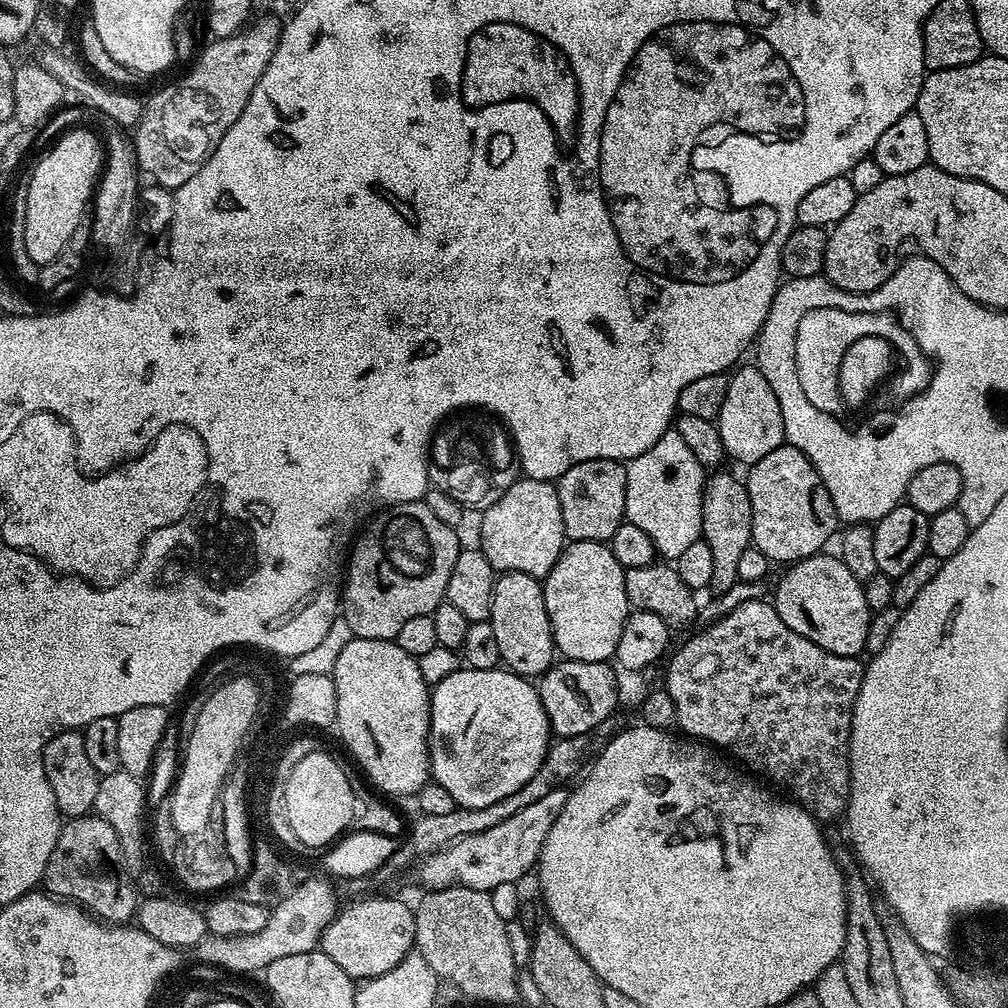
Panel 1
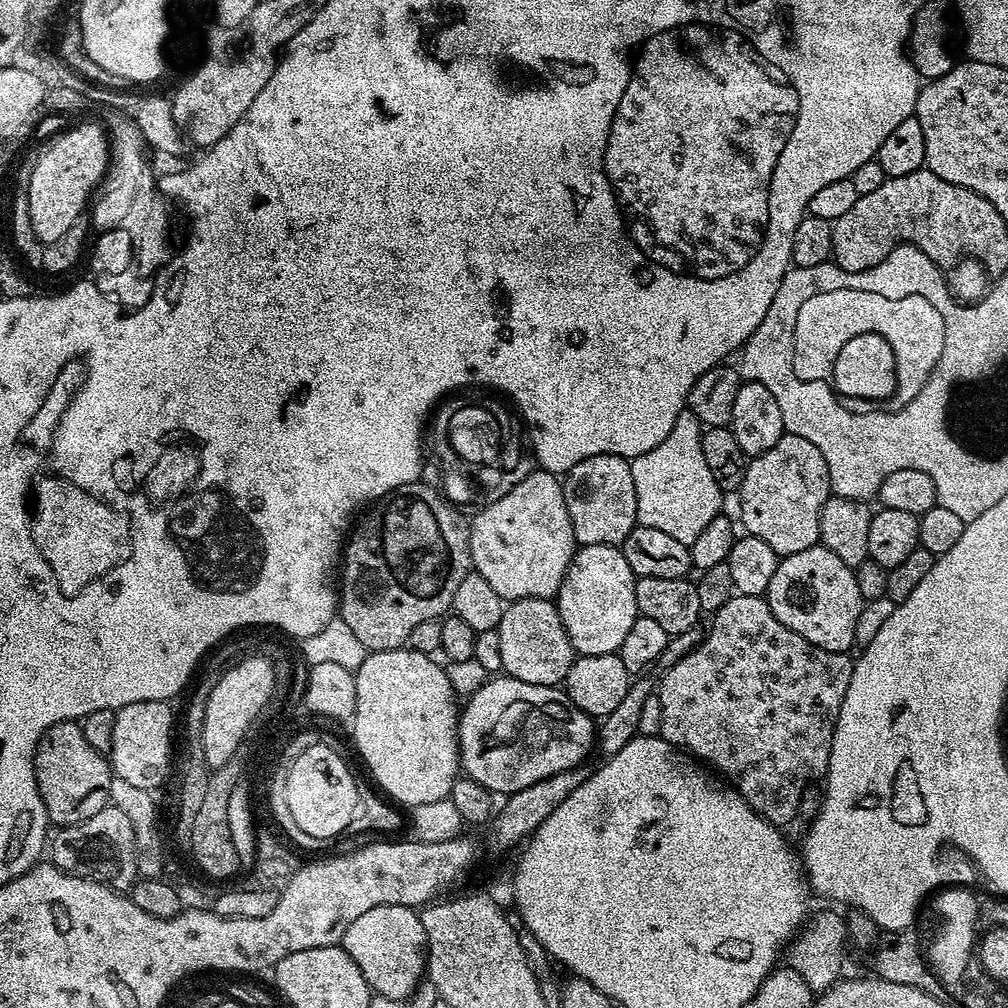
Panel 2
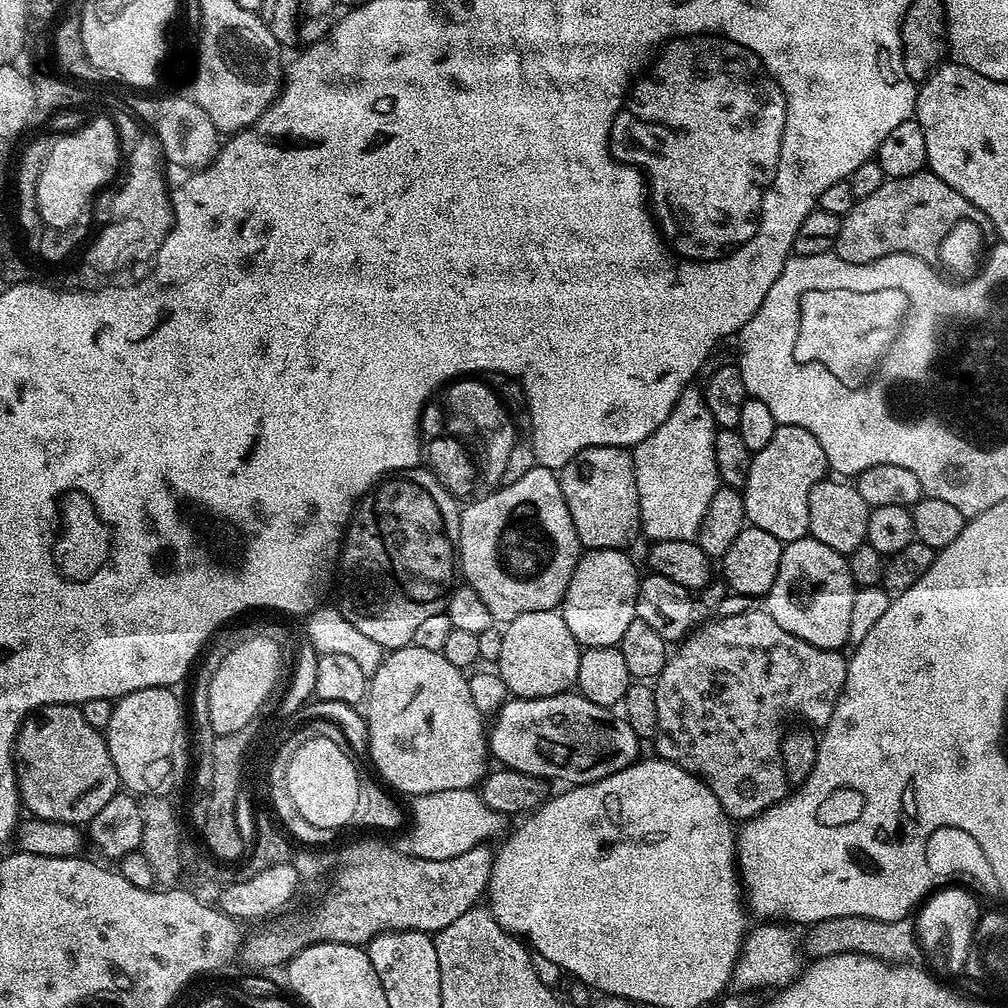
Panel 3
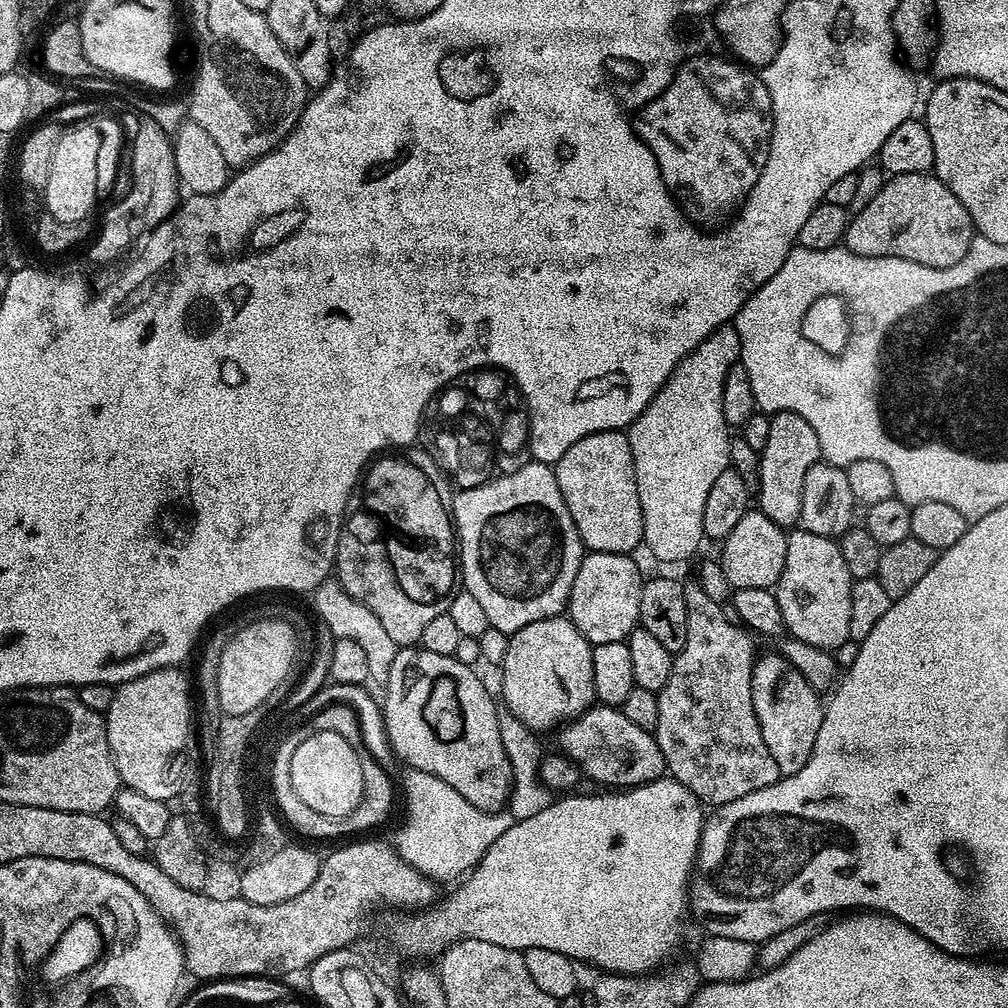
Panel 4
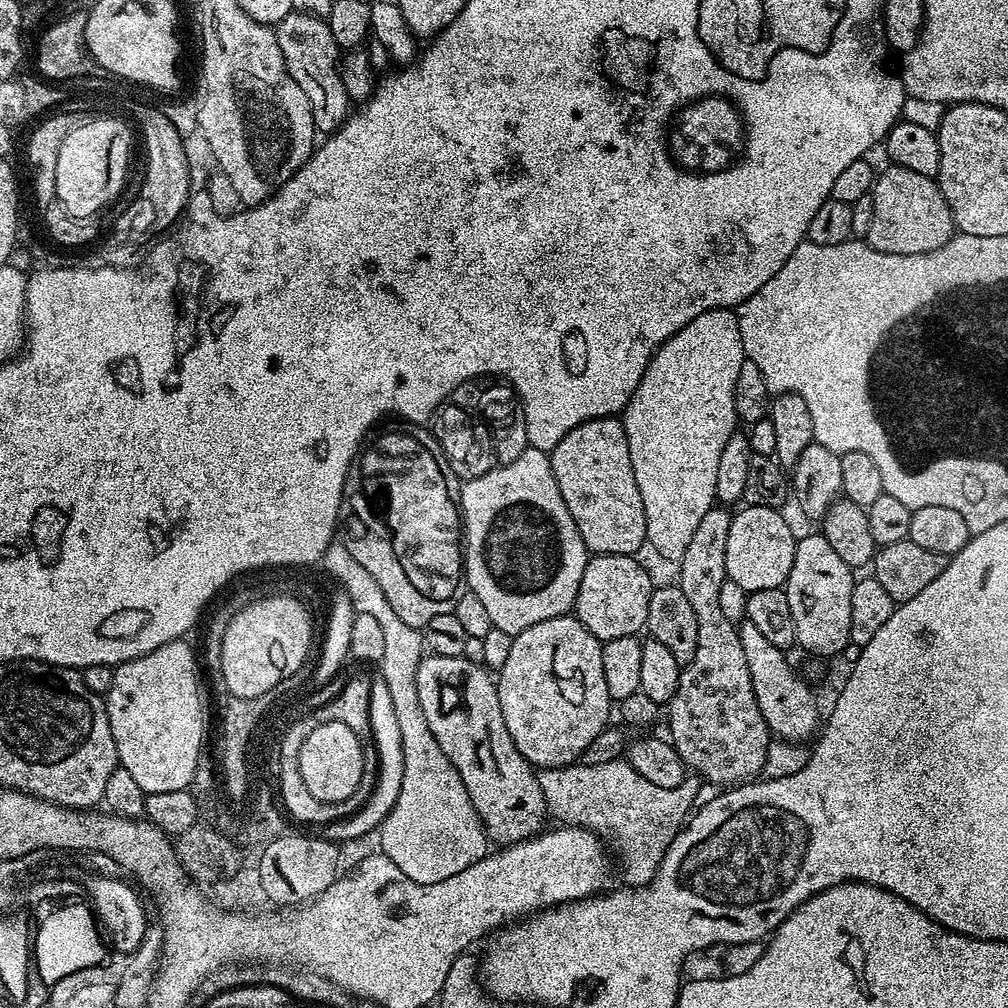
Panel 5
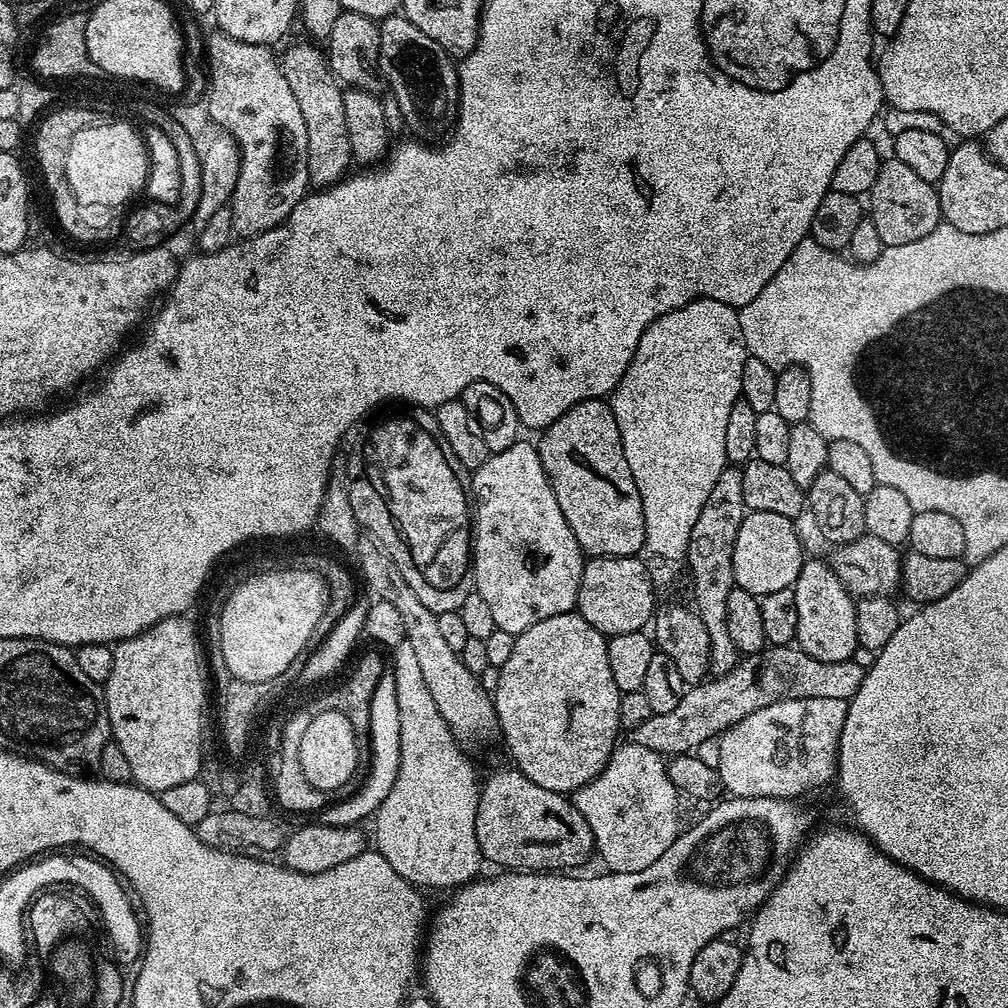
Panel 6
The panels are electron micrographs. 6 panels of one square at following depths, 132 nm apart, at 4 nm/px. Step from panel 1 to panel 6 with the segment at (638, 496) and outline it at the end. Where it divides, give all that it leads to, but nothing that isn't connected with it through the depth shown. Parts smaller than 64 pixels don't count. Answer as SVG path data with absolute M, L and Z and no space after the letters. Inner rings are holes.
M703 299L690 302L678 310L668 312L658 318L642 334L638 342L638 350L634 350L634 358L630 366L622 374L618 386L610 394L612 413L618 422L618 434L622 438L622 450L626 454L626 466L630 466L630 474L634 474L634 486L638 486L638 494L642 498L642 514L644 515L644 542L647 551L652 551L654 557L664 562L680 562L688 555L690 534L694 531L694 522L698 522L698 514L702 514L702 506L706 498L710 498L710 490L714 490L714 482L718 482L718 474L728 464L726 458L726 421L730 418L730 406L741 399L742 366L748 357L748 348L742 338L740 313L726 302Z

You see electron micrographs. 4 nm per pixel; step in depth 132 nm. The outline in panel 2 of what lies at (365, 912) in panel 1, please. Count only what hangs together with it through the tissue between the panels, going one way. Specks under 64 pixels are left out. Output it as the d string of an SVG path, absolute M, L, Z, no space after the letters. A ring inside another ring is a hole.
M401 904L374 907L347 928L340 944L354 958L369 988L377 995L405 1000L421 983L426 968L427 936L420 915L413 908Z

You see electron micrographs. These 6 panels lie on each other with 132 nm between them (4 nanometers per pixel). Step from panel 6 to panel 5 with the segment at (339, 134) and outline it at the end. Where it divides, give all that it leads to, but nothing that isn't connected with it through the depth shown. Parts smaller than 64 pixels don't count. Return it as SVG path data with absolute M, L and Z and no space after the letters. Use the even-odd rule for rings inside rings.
M293 10L290 14L286 14L286 18L282 18L279 24L275 25L275 29L278 50L282 50L282 58L286 62L288 73L292 75L294 82L298 82L298 86L302 86L302 94L306 94L306 98L310 98L310 110L314 114L314 126L317 133L331 134L335 132L336 129L343 126L344 121L350 115L350 101L340 77L342 49L336 43L334 34L330 34L327 19Z

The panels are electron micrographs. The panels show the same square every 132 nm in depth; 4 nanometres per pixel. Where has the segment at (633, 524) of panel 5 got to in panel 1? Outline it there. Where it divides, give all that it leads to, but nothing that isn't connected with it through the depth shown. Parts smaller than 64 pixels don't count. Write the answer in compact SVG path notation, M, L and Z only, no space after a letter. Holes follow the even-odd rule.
M591 460L582 462L566 474L562 474L556 484L558 502L562 506L564 534L569 541L598 540L611 541L614 530L625 523L626 482L630 472L619 460Z

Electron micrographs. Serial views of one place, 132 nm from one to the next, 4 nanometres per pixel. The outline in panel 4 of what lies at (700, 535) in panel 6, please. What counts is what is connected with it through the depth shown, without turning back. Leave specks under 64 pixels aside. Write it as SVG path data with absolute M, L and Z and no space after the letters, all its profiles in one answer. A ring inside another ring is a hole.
M685 583L684 597L686 646L675 653L670 678L658 693L658 724L654 735L671 779L689 788L701 805L719 806L745 794L754 794L754 790L762 790L762 786L770 786L781 774L763 742L751 702L752 667L758 657L753 633L740 624L728 622L722 604L711 599L700 583Z

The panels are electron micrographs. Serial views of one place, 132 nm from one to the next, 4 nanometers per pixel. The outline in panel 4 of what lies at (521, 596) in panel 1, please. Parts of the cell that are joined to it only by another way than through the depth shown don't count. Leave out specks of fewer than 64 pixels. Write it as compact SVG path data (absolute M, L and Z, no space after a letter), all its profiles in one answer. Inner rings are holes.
M563 615L551 616L542 622L530 622L530 626L522 626L522 630L516 633L520 635L520 692L508 692L508 698L502 702L507 711L514 713L533 730L555 730L597 703L594 694L593 645L572 625L571 620Z

